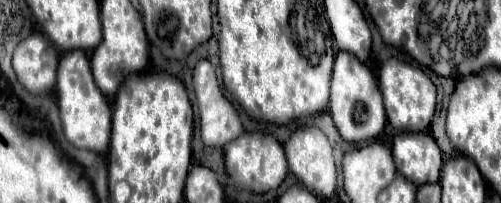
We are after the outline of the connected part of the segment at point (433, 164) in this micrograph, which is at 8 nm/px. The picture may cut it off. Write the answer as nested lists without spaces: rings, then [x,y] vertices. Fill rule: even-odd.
[[[399,132],[391,150],[397,172],[413,184],[419,186],[439,180],[443,154],[429,132]]]

